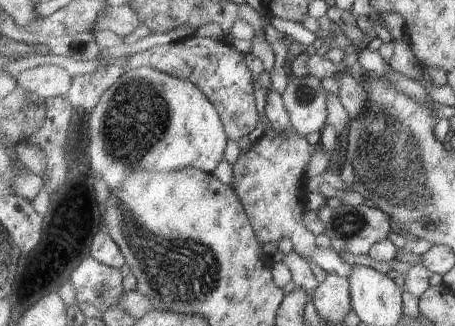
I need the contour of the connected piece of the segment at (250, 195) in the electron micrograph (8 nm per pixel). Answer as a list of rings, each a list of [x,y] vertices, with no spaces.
[[[268,127],[233,165],[232,187],[241,199],[261,244],[276,243],[288,237],[293,243],[293,250],[302,257],[318,264],[329,274],[338,274],[349,279],[354,266],[342,261],[332,247],[328,249],[318,247],[316,234],[310,231],[305,222],[306,207],[302,205],[307,200],[306,191],[302,191],[306,189],[304,179],[310,161],[320,149],[322,149],[320,143],[311,144],[305,136],[296,131],[285,134]]]

